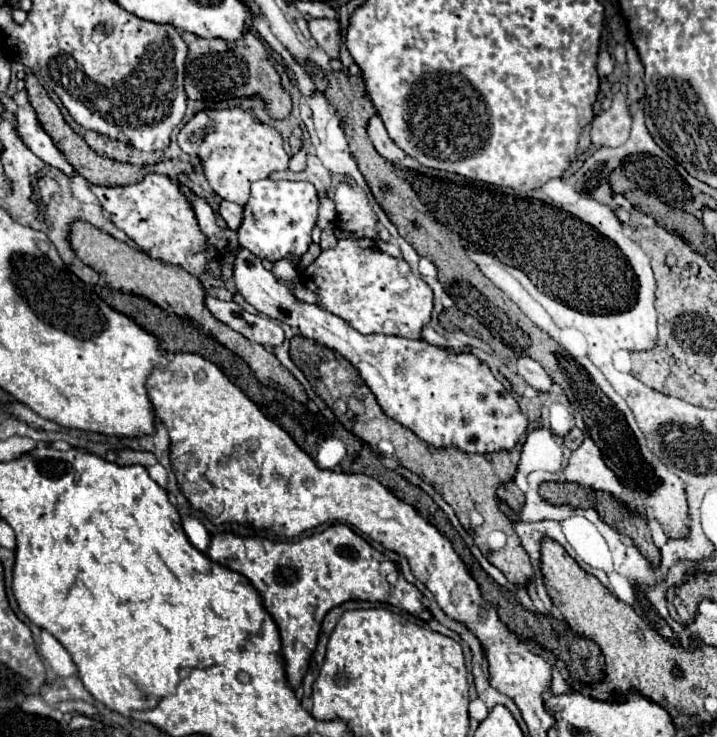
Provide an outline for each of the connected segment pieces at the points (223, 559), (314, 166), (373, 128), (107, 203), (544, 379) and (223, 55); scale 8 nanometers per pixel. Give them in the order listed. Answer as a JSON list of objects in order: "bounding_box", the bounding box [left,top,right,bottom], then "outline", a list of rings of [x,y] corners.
[{"bounding_box":[207,523,423,689],"outline":[[[343,523],[331,525],[323,533],[301,537],[297,541],[273,541],[263,537],[217,533],[211,537],[207,555],[213,561],[245,575],[261,593],[267,611],[281,629],[287,679],[293,689],[297,689],[303,681],[309,659],[317,645],[321,621],[329,609],[351,599],[361,599],[389,603],[411,615],[419,615],[423,611],[421,591],[405,581],[393,561],[389,561]]]},{"bounding_box":[270,155,331,195],"outline":[[[307,155],[307,169],[300,174],[292,174],[292,171],[274,172],[270,175],[273,180],[311,181],[319,195],[327,195],[331,187],[331,173],[321,165],[321,161],[315,155]]]},{"bounding_box":[367,115,407,163],"outline":[[[373,115],[369,119],[369,125],[367,125],[367,133],[369,133],[369,139],[373,143],[373,147],[377,149],[379,155],[383,155],[385,159],[389,159],[391,163],[397,163],[401,159],[405,159],[407,155],[389,139],[387,131],[385,131],[385,125],[381,121],[379,115]]]},{"bounding_box":[91,173,223,287],"outline":[[[149,173],[141,183],[127,187],[91,187],[113,225],[125,231],[127,237],[131,237],[139,245],[139,249],[143,249],[149,257],[183,267],[207,287],[223,287],[221,279],[209,277],[205,273],[207,261],[217,259],[219,253],[207,243],[205,235],[197,225],[191,205],[187,203],[183,193],[179,191],[179,185],[173,179]]]},{"bounding_box":[517,355,553,391],"outline":[[[523,355],[523,357],[517,359],[517,373],[529,385],[533,385],[535,389],[541,389],[541,391],[549,391],[549,387],[553,383],[551,377],[545,373],[545,369],[537,361],[533,361],[531,357],[527,357],[527,355]]]},{"bounding_box":[181,31,291,119],"outline":[[[247,31],[235,41],[203,39],[193,33],[181,33],[181,39],[189,47],[185,63],[185,91],[189,99],[227,99],[227,97],[251,97],[259,93],[273,119],[285,119],[291,113],[291,99],[281,89],[279,73],[269,63],[269,53],[263,41]]]}]

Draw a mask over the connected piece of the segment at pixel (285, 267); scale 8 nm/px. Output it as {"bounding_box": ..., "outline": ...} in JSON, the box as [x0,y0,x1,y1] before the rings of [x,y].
{"bounding_box":[273,259,299,281],"outline":[[[279,259],[275,265],[273,265],[273,275],[281,281],[299,281],[297,273],[295,273],[295,265],[289,261],[289,259]]]}

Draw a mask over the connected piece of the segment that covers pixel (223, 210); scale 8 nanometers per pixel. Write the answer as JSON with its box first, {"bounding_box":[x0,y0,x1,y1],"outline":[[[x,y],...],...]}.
{"bounding_box":[219,201,243,231],"outline":[[[223,201],[219,207],[219,215],[227,221],[227,227],[235,231],[243,219],[243,207],[237,203],[231,203],[231,201]]]}

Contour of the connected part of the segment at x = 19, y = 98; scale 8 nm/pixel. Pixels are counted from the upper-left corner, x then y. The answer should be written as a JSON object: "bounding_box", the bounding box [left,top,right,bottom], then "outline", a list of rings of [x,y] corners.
{"bounding_box":[13,91,73,175],"outline":[[[19,91],[13,95],[13,101],[17,103],[17,111],[15,111],[15,129],[19,133],[19,137],[23,139],[23,143],[37,155],[41,157],[47,165],[51,167],[59,167],[63,173],[71,175],[73,167],[69,165],[69,161],[63,157],[63,153],[59,153],[59,149],[55,149],[51,137],[45,133],[45,129],[39,125],[35,111],[31,109],[31,103],[27,101],[27,93]]]}

